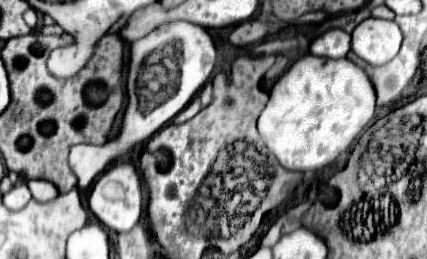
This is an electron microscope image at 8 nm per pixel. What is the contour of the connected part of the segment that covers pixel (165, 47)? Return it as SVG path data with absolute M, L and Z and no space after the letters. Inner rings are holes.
M173 21L173 23L165 23L161 25L159 29L151 31L149 35L145 35L143 39L139 41L133 41L131 45L131 63L129 63L129 77L127 77L127 97L129 97L129 105L126 106L125 113L121 125L121 133L117 139L113 141L107 141L105 145L75 145L71 149L71 155L69 155L69 165L73 169L73 173L77 175L79 179L79 185L81 189L87 189L97 175L101 175L107 165L111 161L115 161L117 157L123 157L131 147L135 147L137 143L143 143L147 141L155 131L159 131L165 123L169 123L181 109L187 107L187 103L201 91L201 87L205 85L205 81L211 77L213 69L215 69L215 63L217 63L217 49L213 45L213 39L209 37L209 33L195 25L195 23L180 24ZM143 55L149 55L149 63L141 63Z

